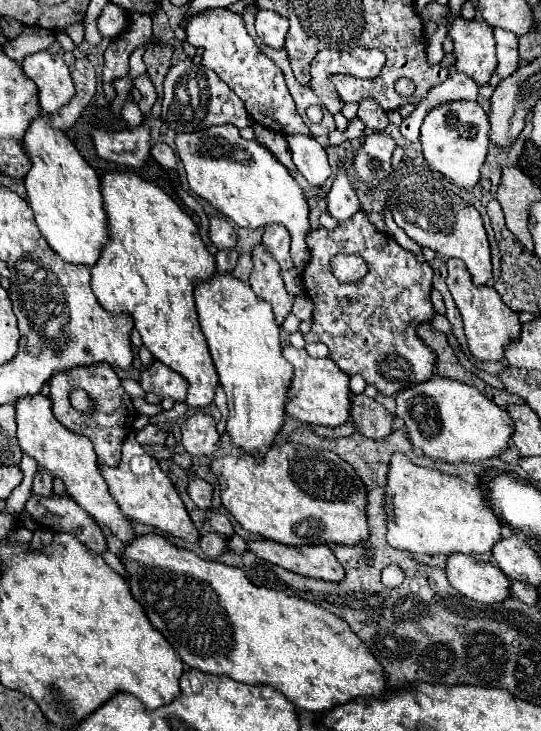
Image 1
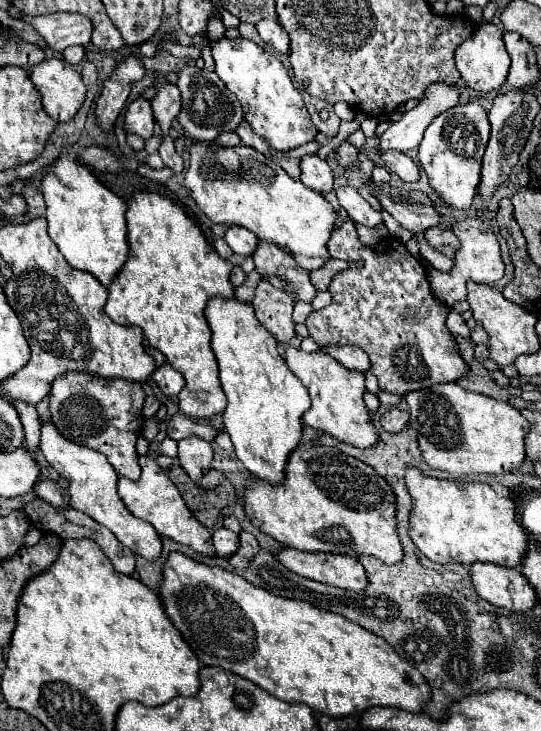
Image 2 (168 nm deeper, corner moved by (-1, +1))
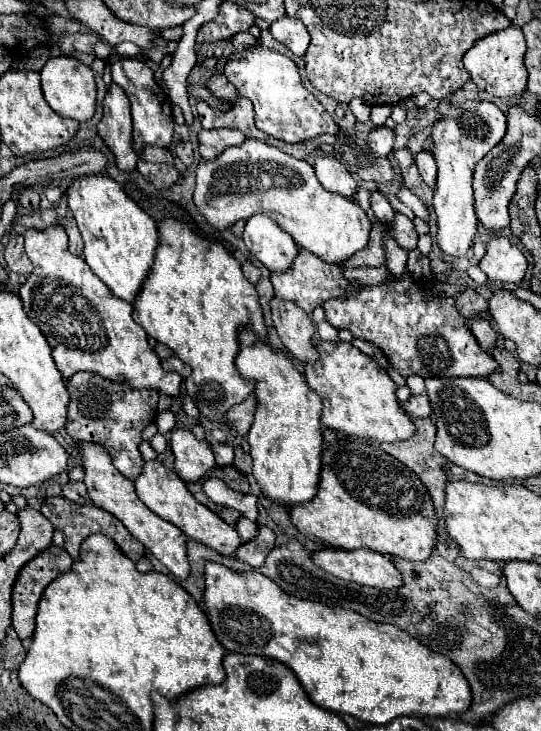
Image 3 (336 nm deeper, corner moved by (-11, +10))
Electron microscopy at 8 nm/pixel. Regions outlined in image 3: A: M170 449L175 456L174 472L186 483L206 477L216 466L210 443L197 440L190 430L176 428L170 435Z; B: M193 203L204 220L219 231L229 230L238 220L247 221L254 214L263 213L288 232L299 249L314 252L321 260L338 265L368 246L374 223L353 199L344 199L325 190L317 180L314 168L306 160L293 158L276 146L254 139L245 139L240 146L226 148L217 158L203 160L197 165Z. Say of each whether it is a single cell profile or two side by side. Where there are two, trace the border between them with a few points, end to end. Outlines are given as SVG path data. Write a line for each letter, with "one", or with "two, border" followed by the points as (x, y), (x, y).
A: one
B: one

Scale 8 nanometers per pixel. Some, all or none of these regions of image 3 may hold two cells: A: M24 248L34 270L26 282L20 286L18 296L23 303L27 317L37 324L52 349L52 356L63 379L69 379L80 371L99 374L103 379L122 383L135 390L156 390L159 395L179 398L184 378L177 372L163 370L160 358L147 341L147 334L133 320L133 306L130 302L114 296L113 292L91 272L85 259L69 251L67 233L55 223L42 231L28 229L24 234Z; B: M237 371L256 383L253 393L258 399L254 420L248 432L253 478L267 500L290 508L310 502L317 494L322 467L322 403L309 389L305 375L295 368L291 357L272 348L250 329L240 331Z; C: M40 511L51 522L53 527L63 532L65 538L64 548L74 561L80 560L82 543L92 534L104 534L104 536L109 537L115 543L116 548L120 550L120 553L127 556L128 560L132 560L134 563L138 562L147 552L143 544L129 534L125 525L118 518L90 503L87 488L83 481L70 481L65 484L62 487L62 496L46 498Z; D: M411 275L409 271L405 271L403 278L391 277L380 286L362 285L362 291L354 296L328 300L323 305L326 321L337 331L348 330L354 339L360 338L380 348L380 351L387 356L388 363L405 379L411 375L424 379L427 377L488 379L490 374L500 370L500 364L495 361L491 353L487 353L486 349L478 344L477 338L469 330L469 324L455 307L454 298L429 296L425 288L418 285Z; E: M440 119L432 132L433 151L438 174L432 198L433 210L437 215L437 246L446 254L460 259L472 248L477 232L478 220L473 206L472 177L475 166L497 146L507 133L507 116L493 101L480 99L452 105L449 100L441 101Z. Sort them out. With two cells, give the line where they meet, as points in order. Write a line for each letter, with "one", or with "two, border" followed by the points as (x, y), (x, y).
A: one
B: one
C: two, border (62, 496), (77, 503), (89, 503)
D: one
E: one

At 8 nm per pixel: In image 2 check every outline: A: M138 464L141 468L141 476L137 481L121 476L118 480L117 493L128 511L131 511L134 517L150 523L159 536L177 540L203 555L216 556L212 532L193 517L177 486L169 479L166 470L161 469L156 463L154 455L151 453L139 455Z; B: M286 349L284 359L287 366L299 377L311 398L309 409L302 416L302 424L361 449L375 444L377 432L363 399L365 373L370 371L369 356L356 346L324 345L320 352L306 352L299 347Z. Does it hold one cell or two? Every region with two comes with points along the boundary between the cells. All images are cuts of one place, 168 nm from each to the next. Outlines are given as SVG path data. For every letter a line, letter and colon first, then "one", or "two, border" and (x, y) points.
A: one
B: two, border (320, 352), (329, 354), (344, 366), (360, 370), (364, 374)

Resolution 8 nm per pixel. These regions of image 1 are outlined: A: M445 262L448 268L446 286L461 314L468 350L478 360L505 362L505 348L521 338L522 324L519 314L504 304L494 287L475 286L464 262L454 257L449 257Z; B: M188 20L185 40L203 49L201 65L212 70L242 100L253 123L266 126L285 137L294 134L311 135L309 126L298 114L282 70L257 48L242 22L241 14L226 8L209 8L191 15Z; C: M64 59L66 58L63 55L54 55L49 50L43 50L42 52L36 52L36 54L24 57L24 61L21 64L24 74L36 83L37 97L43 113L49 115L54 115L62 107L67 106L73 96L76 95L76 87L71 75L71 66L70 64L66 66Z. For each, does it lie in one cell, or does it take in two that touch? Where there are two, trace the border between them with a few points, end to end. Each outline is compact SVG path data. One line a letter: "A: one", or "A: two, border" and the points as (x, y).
A: one
B: one
C: one

